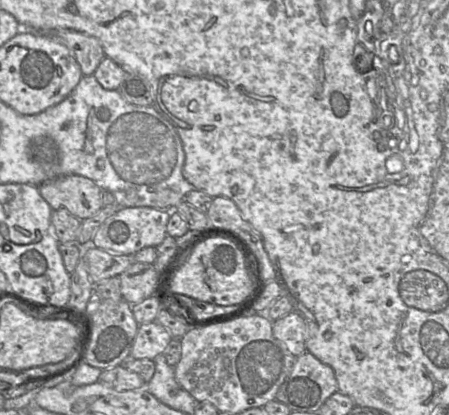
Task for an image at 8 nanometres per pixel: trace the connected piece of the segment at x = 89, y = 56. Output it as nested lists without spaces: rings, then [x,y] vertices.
[[[69,29],[35,32],[47,34],[66,45],[80,65],[83,75],[92,75],[105,56],[99,40],[83,32]]]

